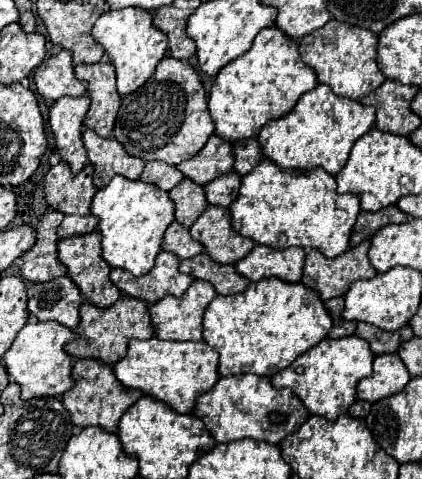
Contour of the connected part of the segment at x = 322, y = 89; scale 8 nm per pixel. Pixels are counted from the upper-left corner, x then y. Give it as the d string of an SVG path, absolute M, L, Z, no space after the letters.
M320 83L312 91L304 93L290 113L268 121L262 127L258 141L264 155L284 169L324 167L330 175L338 175L338 171L346 165L356 139L368 133L374 123L376 107L366 107L360 101L334 95L328 85Z

